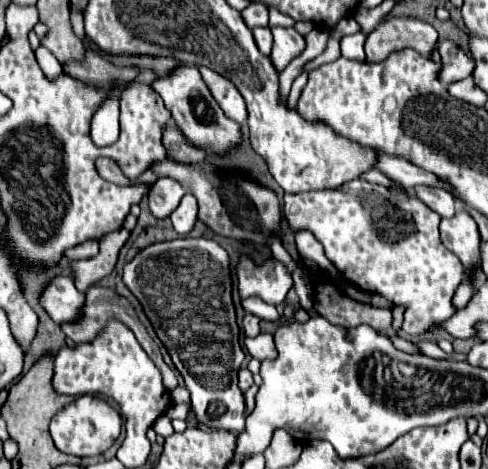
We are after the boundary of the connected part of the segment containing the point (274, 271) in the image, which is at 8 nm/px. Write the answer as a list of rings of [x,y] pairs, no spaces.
[[[244,255],[238,265],[238,283],[242,299],[256,295],[272,305],[284,303],[288,291],[292,289],[290,273],[272,257],[256,263],[252,257]]]

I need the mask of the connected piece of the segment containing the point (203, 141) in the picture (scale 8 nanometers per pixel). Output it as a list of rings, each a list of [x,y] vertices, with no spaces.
[[[188,65],[176,67],[168,75],[154,81],[152,87],[160,93],[160,97],[164,99],[164,105],[172,111],[176,125],[182,129],[188,141],[194,143],[194,147],[210,147],[210,151],[214,153],[226,153],[238,147],[240,127],[238,123],[232,123],[232,119],[226,119],[224,111],[212,99],[212,93],[202,81],[198,67],[188,67]]]

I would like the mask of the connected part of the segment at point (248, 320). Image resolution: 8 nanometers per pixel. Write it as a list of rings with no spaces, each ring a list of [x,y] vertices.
[[[246,313],[242,329],[246,331],[248,337],[256,337],[260,333],[260,319],[256,315],[252,315],[252,313]]]

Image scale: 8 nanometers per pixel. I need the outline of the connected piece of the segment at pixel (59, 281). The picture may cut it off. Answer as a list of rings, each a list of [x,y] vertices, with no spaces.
[[[56,277],[42,293],[44,309],[60,325],[76,323],[82,317],[84,303],[86,303],[86,293],[78,291],[74,281],[68,277]]]

